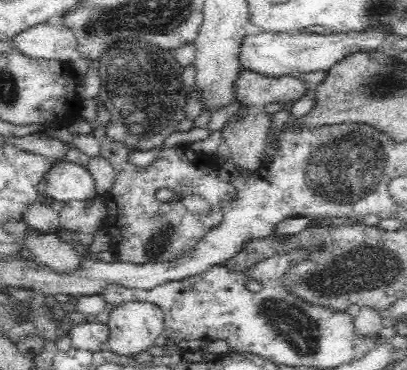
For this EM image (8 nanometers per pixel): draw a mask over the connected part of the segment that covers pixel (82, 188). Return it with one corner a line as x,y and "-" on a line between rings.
61,160
46,174
45,197
58,206
91,201
99,194
91,173
85,166

